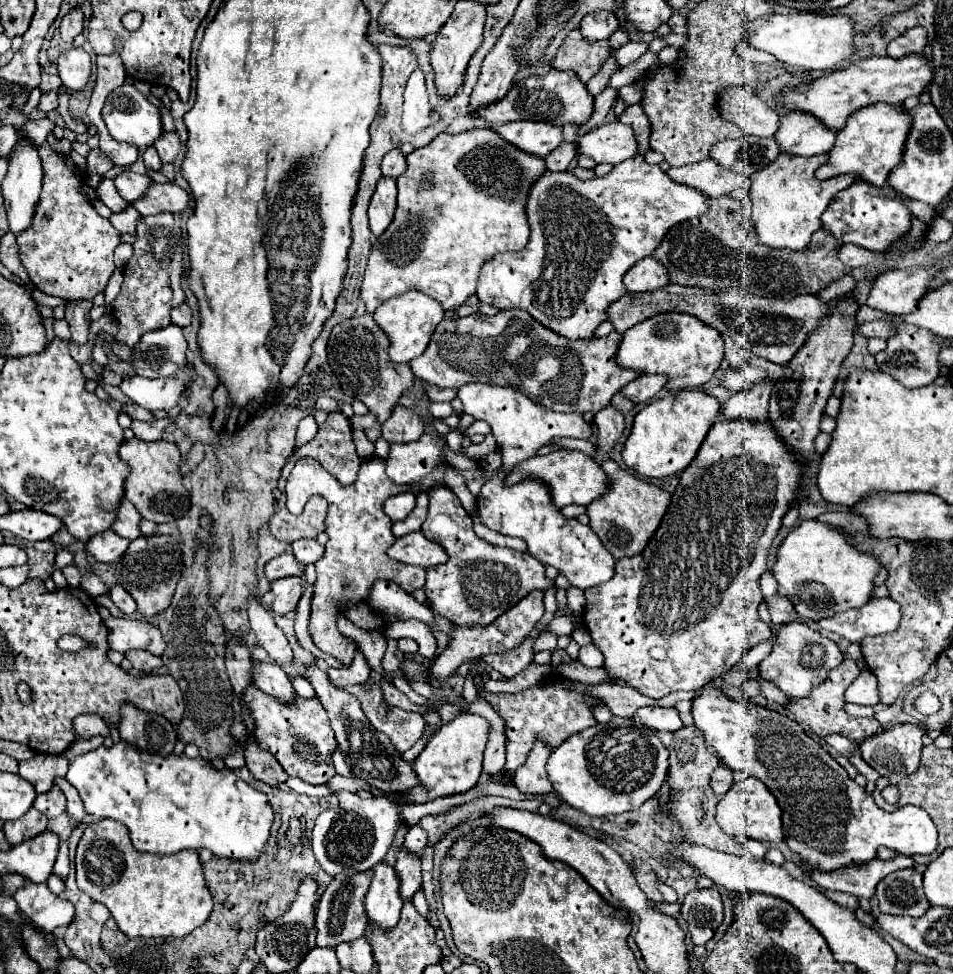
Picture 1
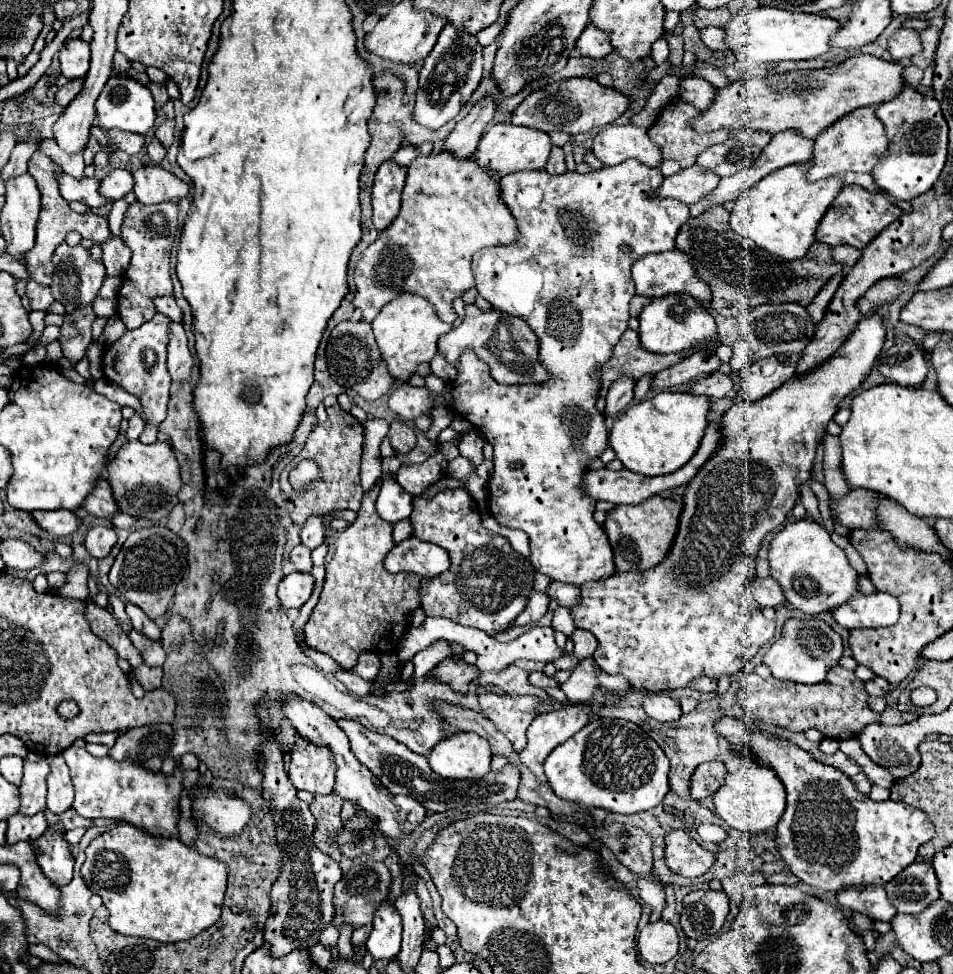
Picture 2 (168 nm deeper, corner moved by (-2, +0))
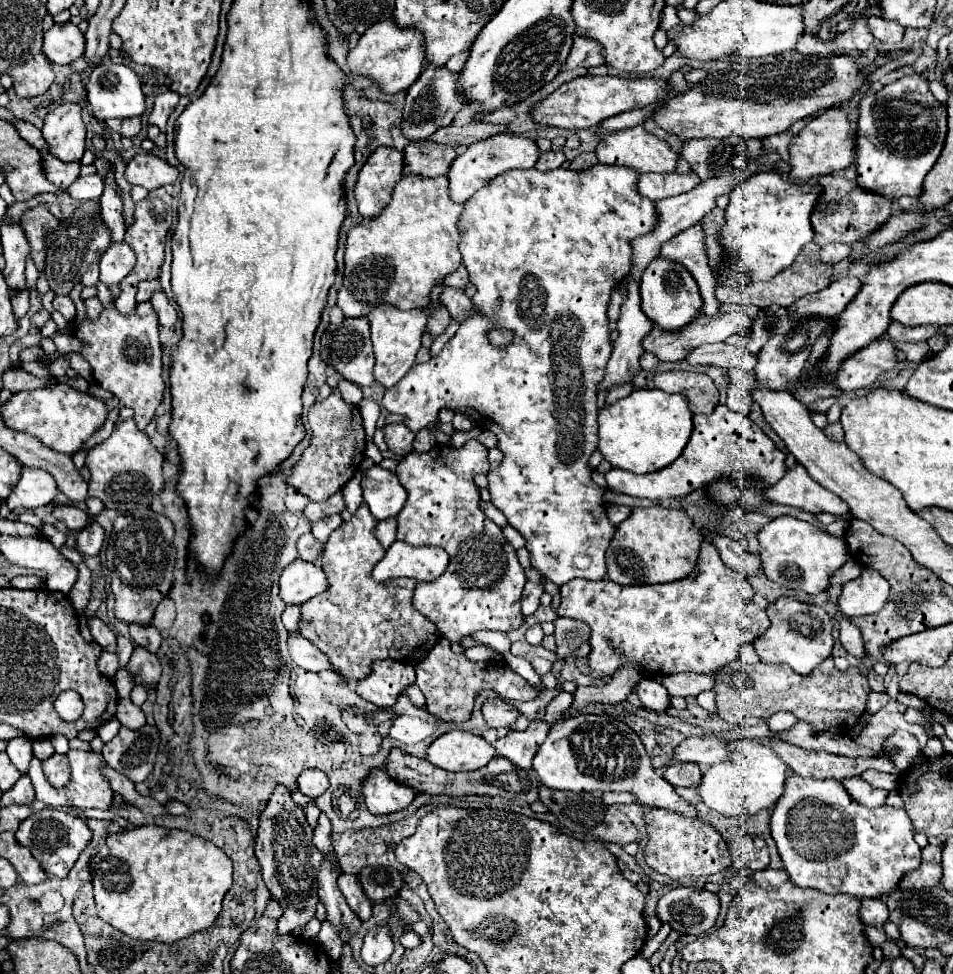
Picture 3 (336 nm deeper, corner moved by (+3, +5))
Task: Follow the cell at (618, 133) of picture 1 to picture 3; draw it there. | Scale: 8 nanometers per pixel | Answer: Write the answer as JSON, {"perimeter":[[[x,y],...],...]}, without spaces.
{"perimeter":[[[634,126],[628,130],[620,130],[620,132],[612,132],[608,136],[604,136],[598,142],[596,148],[596,156],[600,164],[618,164],[618,166],[628,166],[640,174],[646,172],[658,172],[658,174],[672,174],[676,172],[676,164],[680,154],[676,150],[672,150],[668,146],[668,142],[660,140],[658,136],[650,134],[644,130],[644,126]]]}

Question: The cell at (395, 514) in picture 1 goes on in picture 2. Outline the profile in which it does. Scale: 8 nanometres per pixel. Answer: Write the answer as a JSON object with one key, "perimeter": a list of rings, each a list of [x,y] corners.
{"perimeter":[[[385,479],[377,497],[377,511],[391,525],[407,519],[413,511],[413,495],[407,493],[395,479]]]}

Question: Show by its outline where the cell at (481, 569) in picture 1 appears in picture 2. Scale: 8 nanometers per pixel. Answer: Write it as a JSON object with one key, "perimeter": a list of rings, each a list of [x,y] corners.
{"perimeter":[[[451,489],[437,493],[431,501],[413,499],[413,535],[431,541],[451,555],[451,567],[443,575],[421,581],[421,607],[425,615],[445,617],[459,625],[481,629],[489,635],[501,633],[525,609],[535,583],[535,569],[529,559],[513,551],[501,535],[491,535],[481,527],[479,509],[469,491]]]}

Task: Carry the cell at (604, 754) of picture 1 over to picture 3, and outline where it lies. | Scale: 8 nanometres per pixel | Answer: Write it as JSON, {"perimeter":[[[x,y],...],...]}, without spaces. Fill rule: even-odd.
{"perimeter":[[[578,714],[554,724],[532,760],[532,770],[544,786],[554,790],[576,792],[572,786],[580,786],[580,792],[632,792],[642,806],[664,808],[686,818],[698,818],[694,806],[684,806],[684,800],[676,794],[674,786],[654,772],[638,734],[616,718]],[[574,734],[578,734],[580,740],[574,742]]]}

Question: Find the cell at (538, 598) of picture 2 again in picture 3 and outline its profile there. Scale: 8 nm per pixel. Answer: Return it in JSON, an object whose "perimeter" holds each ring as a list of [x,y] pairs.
{"perimeter":[[[526,582],[524,592],[522,592],[522,612],[524,616],[530,616],[532,612],[536,612],[536,608],[540,606],[540,596],[544,594],[544,584],[540,582]]]}

